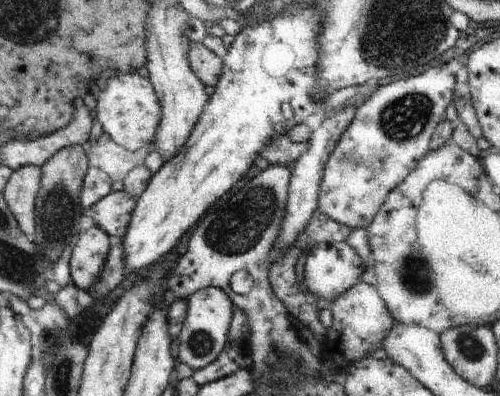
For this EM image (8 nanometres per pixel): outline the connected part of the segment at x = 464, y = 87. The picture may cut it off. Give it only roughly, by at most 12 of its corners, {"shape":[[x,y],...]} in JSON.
{"shape":[[467,67],[456,70],[458,119],[474,138],[483,132],[471,102]]}

